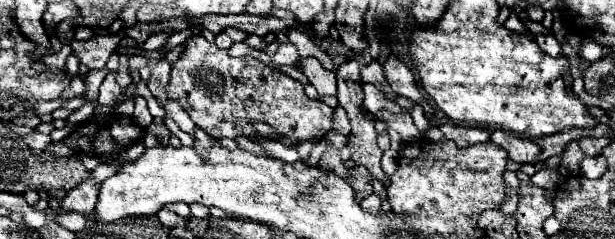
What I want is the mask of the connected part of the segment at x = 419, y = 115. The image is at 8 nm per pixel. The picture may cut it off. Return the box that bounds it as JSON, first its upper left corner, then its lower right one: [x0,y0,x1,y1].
[410,104,430,135]

